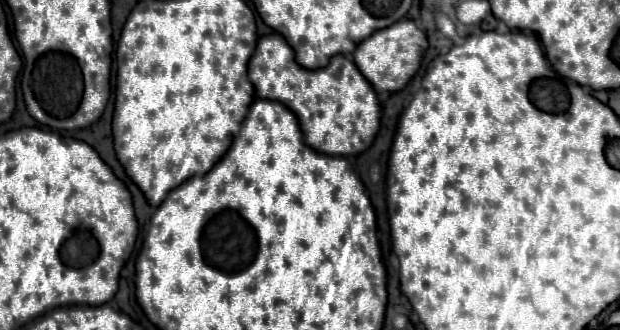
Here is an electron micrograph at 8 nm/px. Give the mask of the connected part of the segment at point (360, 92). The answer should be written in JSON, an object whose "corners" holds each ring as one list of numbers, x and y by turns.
{"corners":[[275,32,259,40,257,52,249,62,249,78,261,98,279,100,297,114,307,144,319,152,337,156,359,154,371,146,379,130,377,92,349,56,339,54,331,58,329,66,307,70,297,64,287,40]]}

